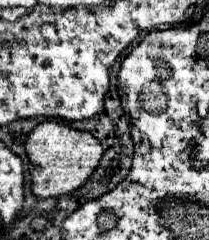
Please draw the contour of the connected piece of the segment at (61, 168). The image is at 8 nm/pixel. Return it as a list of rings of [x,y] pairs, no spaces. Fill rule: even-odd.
[[[43,122],[35,126],[27,136],[25,150],[31,162],[29,170],[33,176],[33,194],[39,198],[73,194],[91,178],[103,156],[103,148],[93,134],[69,128],[59,122]]]

